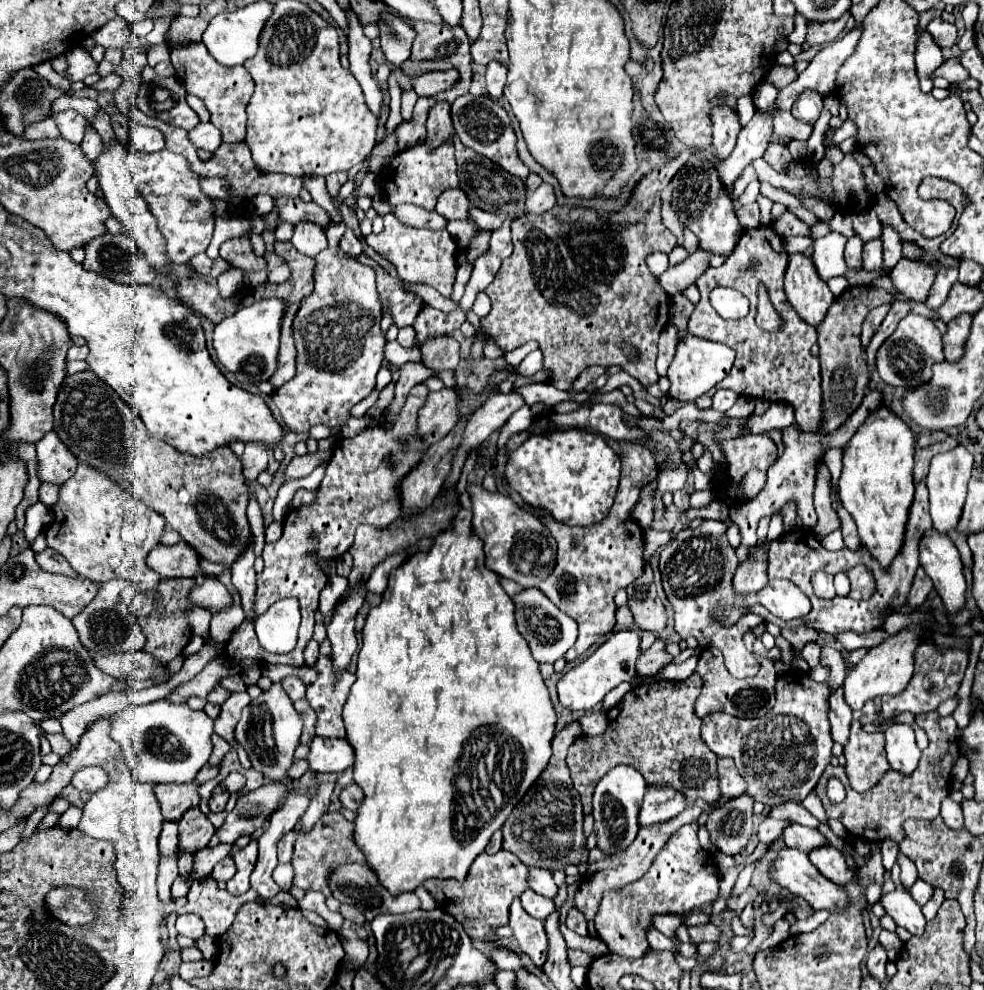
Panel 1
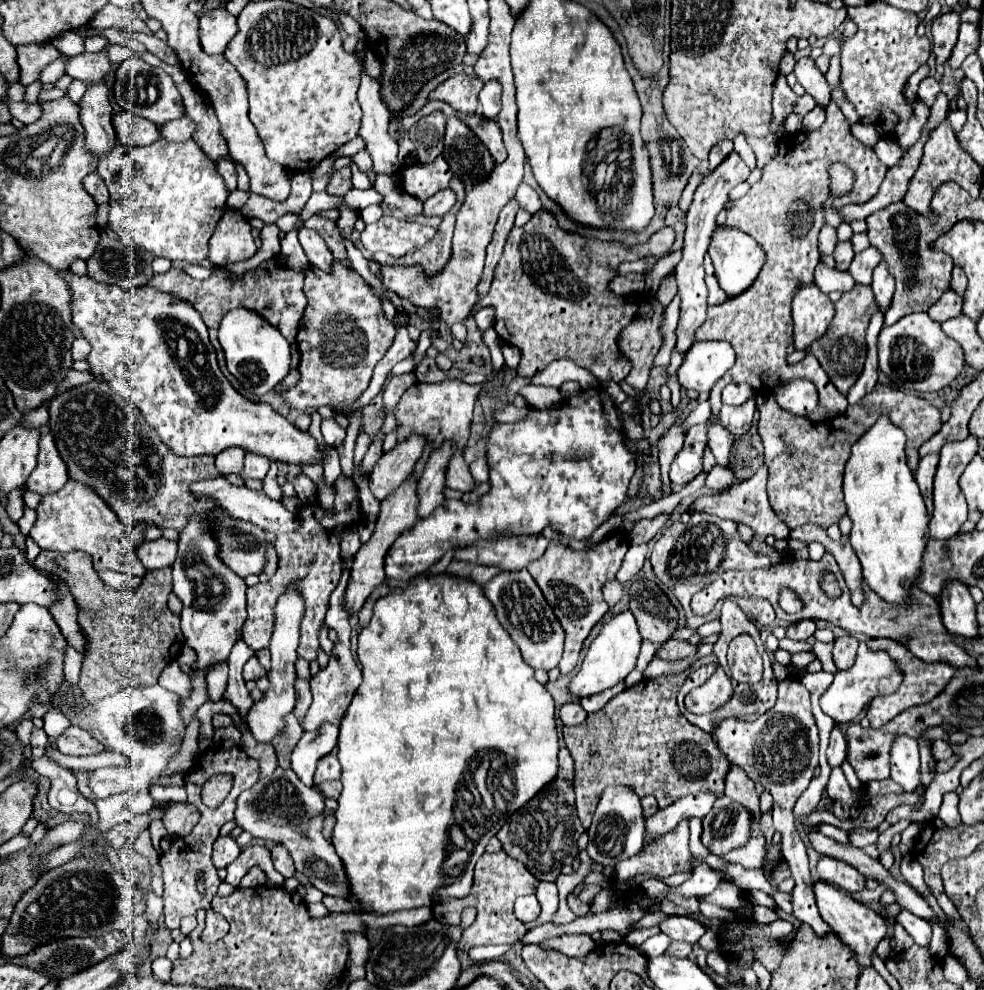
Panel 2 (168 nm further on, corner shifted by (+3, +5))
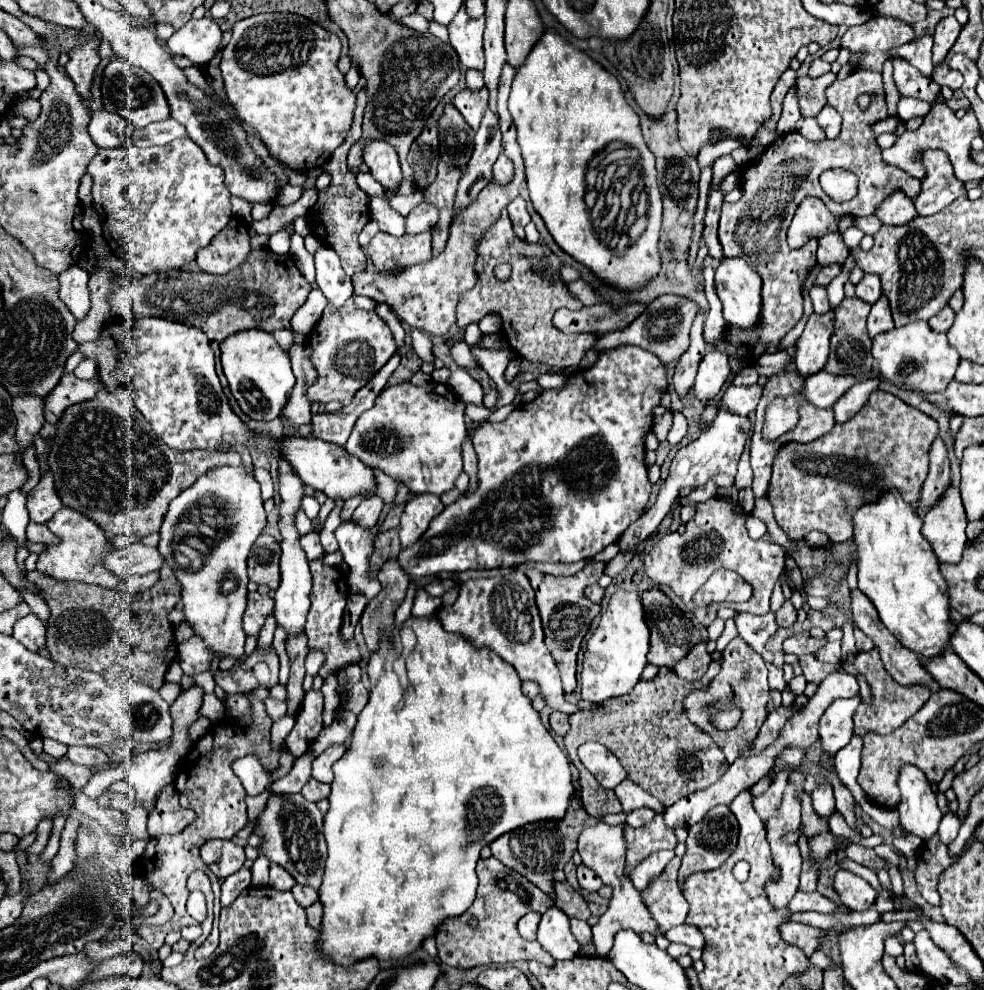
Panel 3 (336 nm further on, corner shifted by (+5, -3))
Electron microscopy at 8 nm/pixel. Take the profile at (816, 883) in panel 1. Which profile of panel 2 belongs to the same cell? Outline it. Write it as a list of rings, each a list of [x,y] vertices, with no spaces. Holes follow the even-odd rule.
[[[816,882],[814,894],[816,894],[816,904],[820,910],[820,916],[830,924],[830,928],[836,932],[836,936],[854,952],[858,964],[872,966],[872,954],[876,952],[878,942],[888,934],[886,920],[878,912],[868,908],[866,904],[856,902],[852,896],[848,896],[846,892],[838,890],[826,882]]]

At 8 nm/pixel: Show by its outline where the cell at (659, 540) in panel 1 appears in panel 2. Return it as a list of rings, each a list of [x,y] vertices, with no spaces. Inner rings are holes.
[[[640,544],[640,546],[630,546],[626,556],[624,556],[624,562],[620,566],[620,570],[616,572],[616,580],[618,582],[626,582],[630,580],[634,574],[640,572],[642,564],[644,564],[644,558],[646,558],[646,550],[648,546],[646,544]]]

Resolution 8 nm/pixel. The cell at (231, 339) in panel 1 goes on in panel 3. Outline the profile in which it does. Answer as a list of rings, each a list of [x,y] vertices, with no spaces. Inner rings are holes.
[[[240,330],[222,340],[220,350],[224,374],[240,408],[254,420],[278,418],[282,406],[286,404],[286,394],[294,388],[296,378],[292,374],[288,354],[276,344],[274,336],[264,330]]]

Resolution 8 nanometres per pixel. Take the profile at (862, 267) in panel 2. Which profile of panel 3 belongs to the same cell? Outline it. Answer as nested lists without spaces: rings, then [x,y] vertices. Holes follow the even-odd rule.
[[[864,274],[864,278],[860,280],[860,284],[856,284],[856,296],[874,304],[882,294],[880,288],[880,278],[876,274]]]

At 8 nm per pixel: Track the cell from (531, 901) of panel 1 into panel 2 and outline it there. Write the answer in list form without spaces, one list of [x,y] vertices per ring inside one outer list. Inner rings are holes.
[[[532,894],[532,896],[520,896],[516,900],[516,918],[520,922],[534,922],[538,918],[538,912],[540,912],[540,904],[538,904],[538,898]]]

